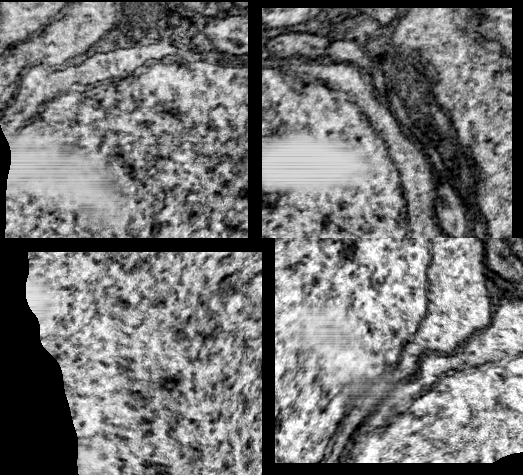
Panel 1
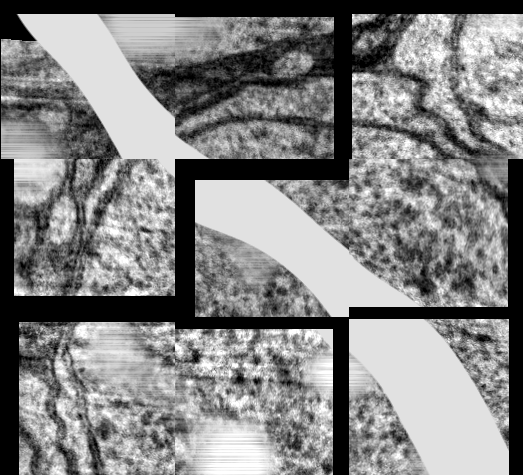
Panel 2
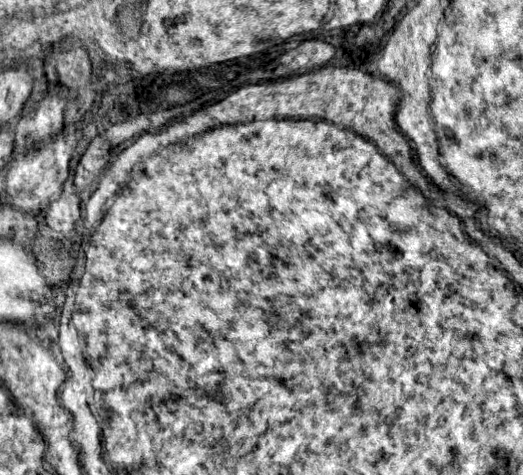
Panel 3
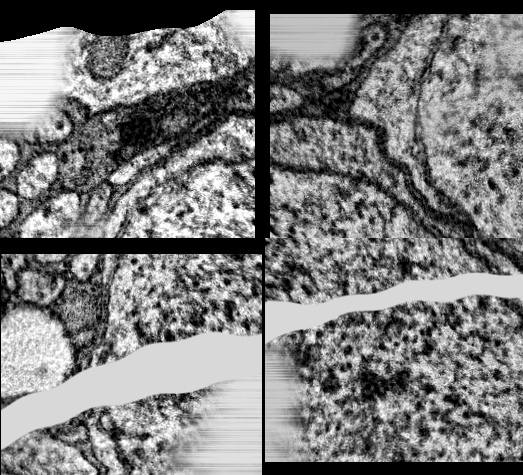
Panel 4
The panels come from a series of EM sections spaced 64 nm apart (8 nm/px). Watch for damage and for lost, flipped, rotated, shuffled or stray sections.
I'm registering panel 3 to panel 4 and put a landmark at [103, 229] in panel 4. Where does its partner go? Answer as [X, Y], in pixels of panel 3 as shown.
[95, 184]

